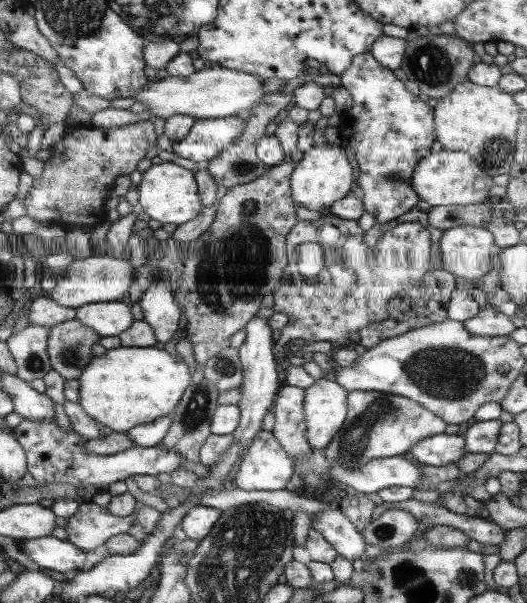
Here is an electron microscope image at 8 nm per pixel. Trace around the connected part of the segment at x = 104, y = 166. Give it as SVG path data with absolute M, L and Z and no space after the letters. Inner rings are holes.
M152 119L116 128L85 130L70 127L62 131L52 146L53 156L46 160L43 174L33 181L32 188L25 199L28 216L41 225L59 226L66 231L75 227L92 229L107 222L107 198L113 195L115 182L119 182L123 174L131 174L139 160L150 155L149 149L154 145L156 145L156 135Z

